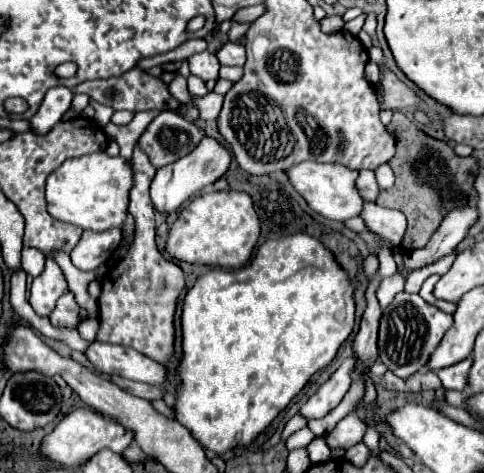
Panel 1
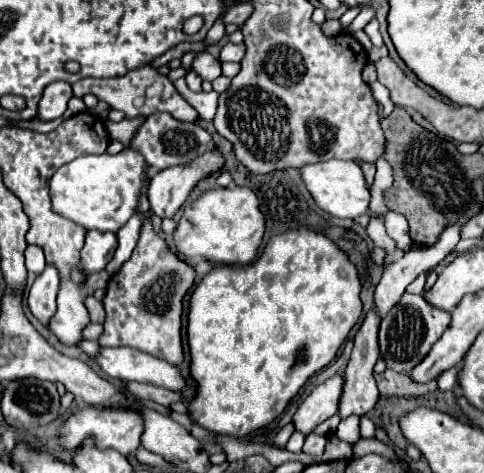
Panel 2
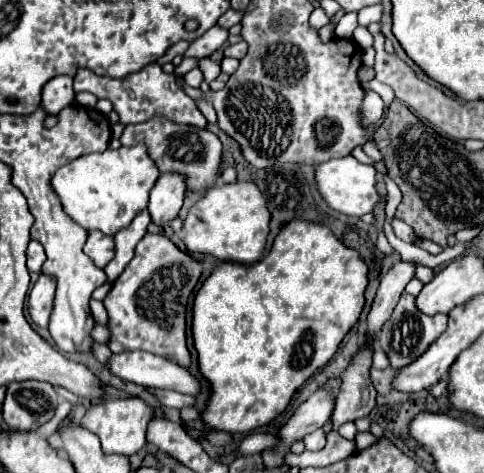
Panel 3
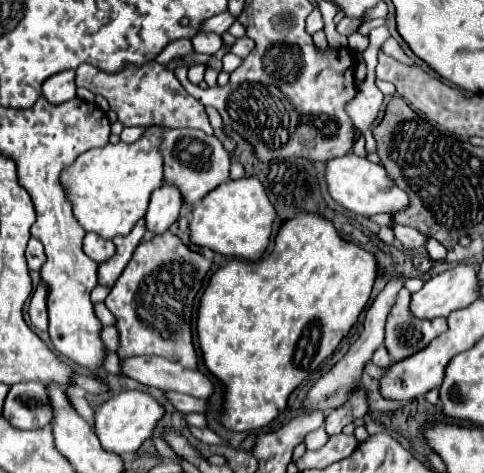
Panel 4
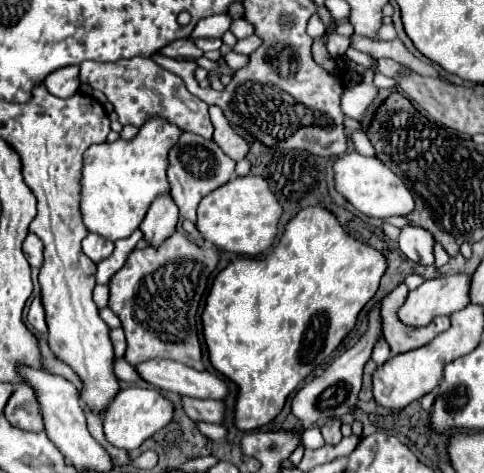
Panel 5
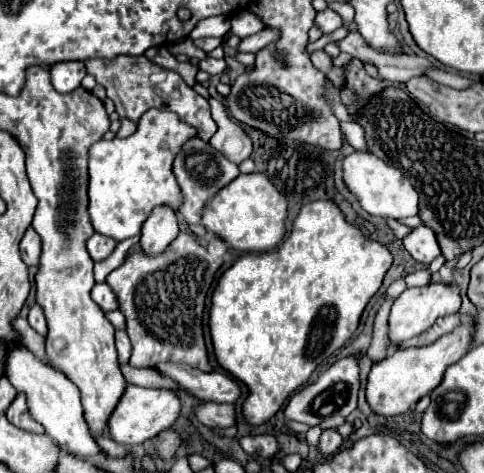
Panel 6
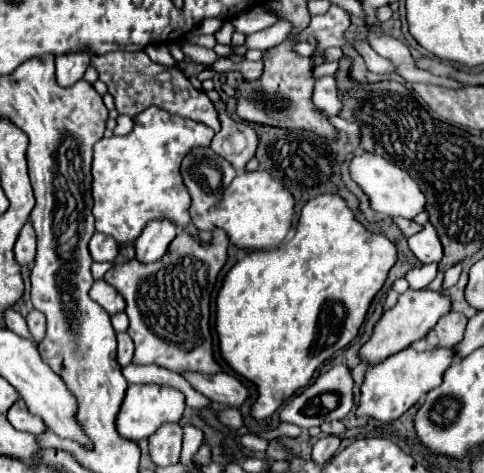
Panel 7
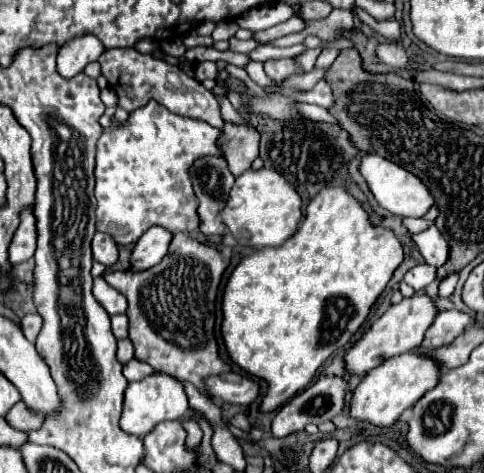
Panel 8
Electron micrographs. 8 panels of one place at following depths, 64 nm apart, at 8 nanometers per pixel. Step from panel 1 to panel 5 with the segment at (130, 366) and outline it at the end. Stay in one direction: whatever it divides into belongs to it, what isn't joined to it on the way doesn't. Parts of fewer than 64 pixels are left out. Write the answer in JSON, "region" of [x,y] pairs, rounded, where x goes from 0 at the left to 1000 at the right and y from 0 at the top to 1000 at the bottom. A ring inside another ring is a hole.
{"region":[[[302,761],[298,770],[281,770],[277,782],[318,820],[368,829],[372,837],[459,846],[471,833],[471,816],[455,795],[426,782],[401,782],[360,761]]]}

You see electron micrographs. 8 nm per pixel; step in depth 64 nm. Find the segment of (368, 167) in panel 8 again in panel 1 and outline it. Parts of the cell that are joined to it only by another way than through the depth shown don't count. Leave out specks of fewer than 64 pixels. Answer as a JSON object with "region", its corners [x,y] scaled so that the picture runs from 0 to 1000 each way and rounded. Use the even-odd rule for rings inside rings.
{"region":[[[620,342],[607,347],[603,355],[591,359],[591,372],[599,381],[599,389],[612,397],[612,406],[620,406],[620,414],[636,427],[636,436],[657,448],[661,457],[678,461],[678,465],[719,465],[744,452],[748,444],[748,419],[736,402],[736,372],[740,364],[719,359],[702,347],[661,347],[661,342]]]}

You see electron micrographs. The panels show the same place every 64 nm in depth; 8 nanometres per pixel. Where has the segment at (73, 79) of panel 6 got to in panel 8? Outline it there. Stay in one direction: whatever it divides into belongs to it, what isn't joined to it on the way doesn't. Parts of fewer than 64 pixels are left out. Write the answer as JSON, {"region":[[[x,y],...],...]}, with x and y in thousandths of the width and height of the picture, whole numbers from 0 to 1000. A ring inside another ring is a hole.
{"region":[[[169,76],[161,85],[145,85],[120,106],[120,156],[145,169],[157,156],[165,156],[178,135],[202,127],[211,110],[215,101],[194,76]]]}

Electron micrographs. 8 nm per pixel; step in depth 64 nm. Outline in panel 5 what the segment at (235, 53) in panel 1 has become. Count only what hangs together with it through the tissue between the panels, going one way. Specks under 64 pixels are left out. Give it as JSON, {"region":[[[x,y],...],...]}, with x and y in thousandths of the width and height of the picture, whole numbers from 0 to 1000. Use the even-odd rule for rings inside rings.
{"region":[[[512,76],[512,80],[492,85],[479,106],[488,106],[492,114],[508,114],[512,118],[512,114],[521,114],[533,101],[533,93],[541,93],[541,85],[533,76]]]}

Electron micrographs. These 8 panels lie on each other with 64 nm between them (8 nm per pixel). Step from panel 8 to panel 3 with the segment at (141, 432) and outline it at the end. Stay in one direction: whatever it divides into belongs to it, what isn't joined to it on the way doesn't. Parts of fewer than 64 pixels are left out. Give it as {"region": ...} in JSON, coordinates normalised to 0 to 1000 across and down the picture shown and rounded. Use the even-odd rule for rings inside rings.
{"region":[[[264,841],[264,846],[219,846],[207,854],[194,854],[178,867],[178,875],[161,888],[161,896],[198,922],[207,922],[211,951],[219,960],[281,960],[302,939],[302,901],[314,888],[318,867],[289,841]]]}

